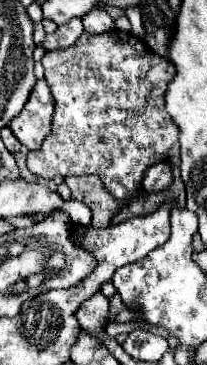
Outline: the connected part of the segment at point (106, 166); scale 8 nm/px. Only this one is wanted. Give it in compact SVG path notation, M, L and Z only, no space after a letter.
M110 30L102 34L84 32L74 46L46 52L42 58L46 82L56 100L52 134L40 150L28 154L28 170L40 178L96 174L116 200L128 200L142 194L142 176L148 166L180 156L178 126L166 112L164 94L174 78L174 64L150 52L142 40L130 32Z

